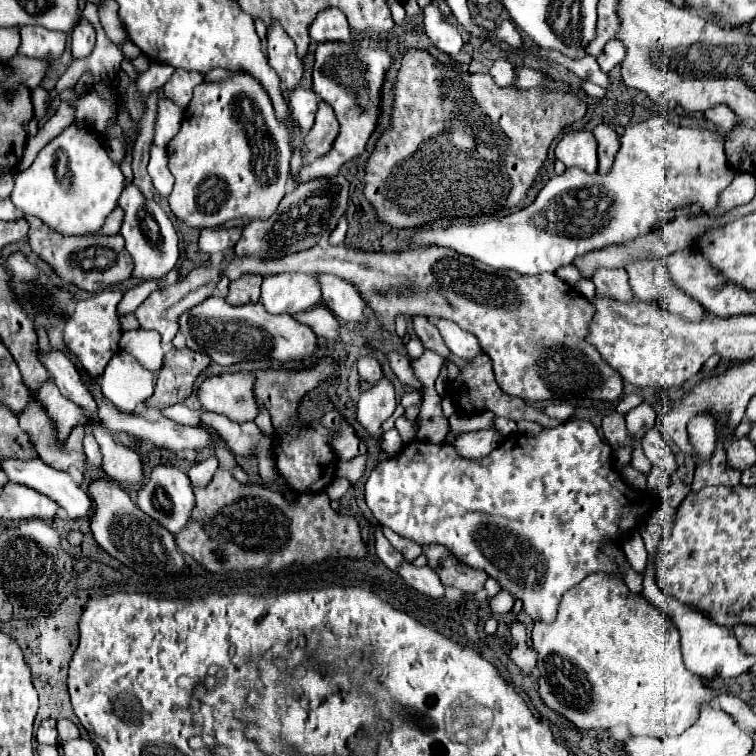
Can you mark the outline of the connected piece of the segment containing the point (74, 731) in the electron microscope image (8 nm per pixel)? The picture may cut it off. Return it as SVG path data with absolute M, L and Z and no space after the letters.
M62 718L62 720L58 720L58 736L60 736L62 742L66 742L66 740L74 740L74 738L78 738L80 732L78 732L78 728L76 728L74 722Z

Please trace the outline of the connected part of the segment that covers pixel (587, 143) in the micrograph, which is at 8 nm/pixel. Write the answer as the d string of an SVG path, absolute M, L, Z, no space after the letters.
M568 132L556 144L556 158L566 164L566 168L578 166L588 174L594 174L598 168L596 156L596 138L592 132Z

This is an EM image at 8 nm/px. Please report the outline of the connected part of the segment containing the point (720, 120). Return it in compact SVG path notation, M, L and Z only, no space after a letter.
M714 106L714 108L710 108L710 110L706 110L704 112L704 118L706 120L710 120L710 122L714 122L714 126L716 126L716 130L720 132L720 134L724 134L724 132L730 132L740 120L738 120L738 116L728 108L728 106Z

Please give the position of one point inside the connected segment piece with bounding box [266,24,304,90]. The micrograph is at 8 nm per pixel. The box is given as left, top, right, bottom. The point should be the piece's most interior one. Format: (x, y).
(282, 56)

